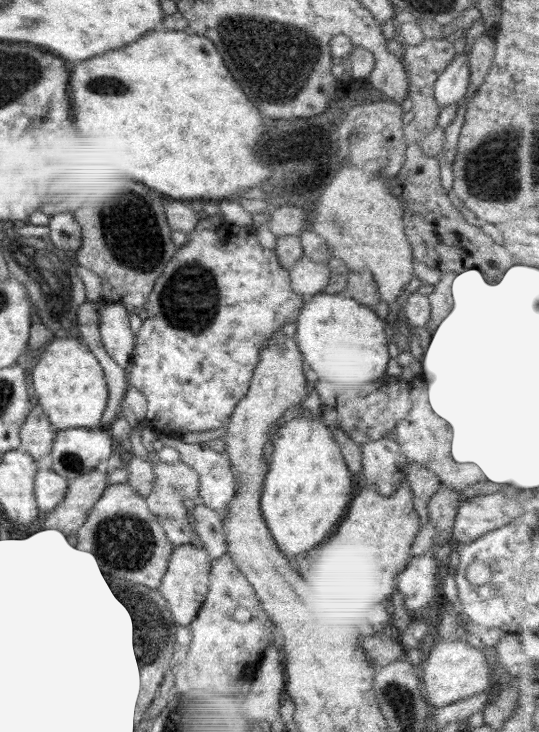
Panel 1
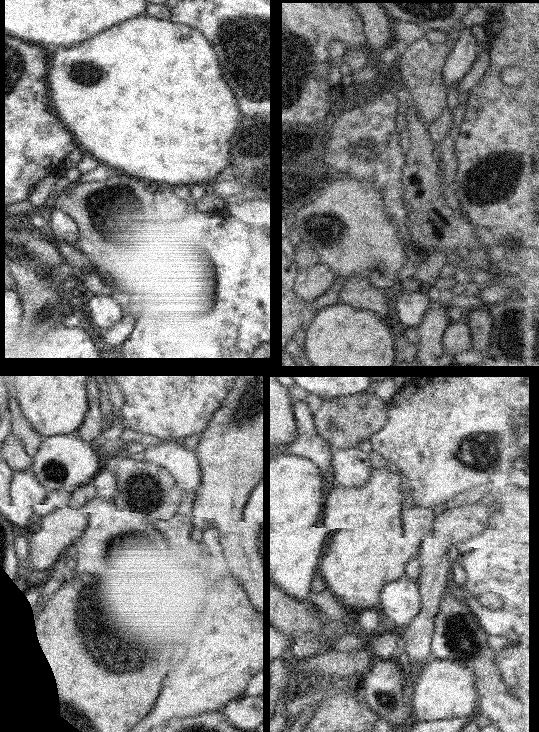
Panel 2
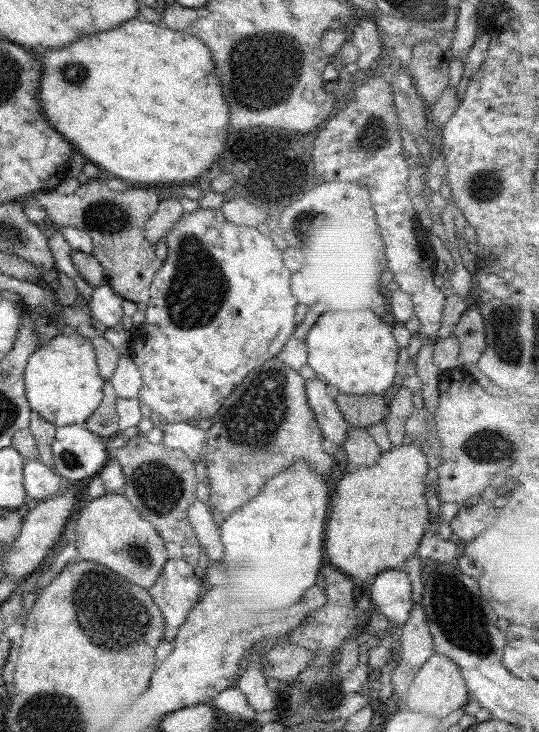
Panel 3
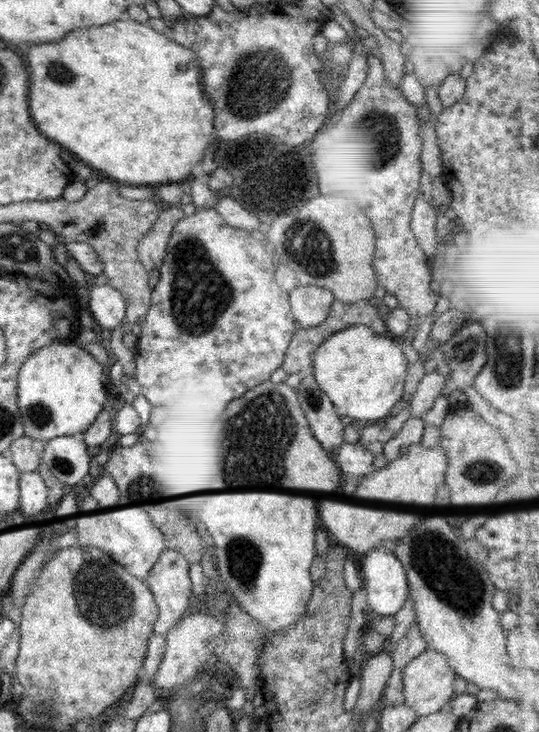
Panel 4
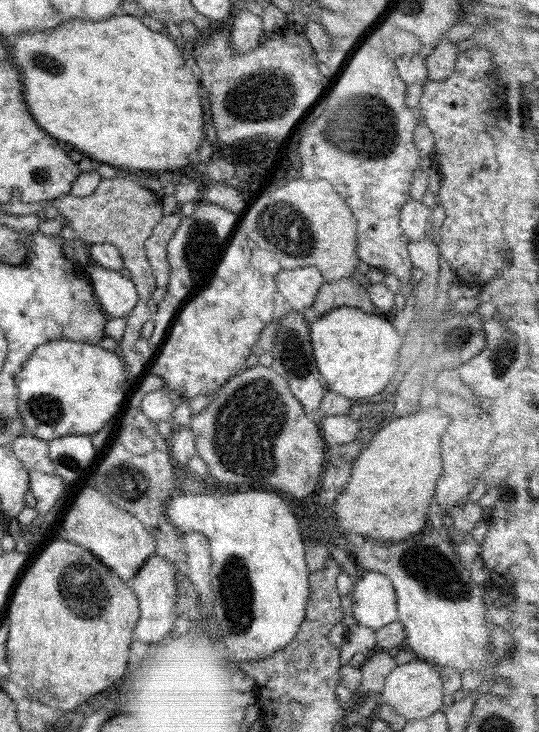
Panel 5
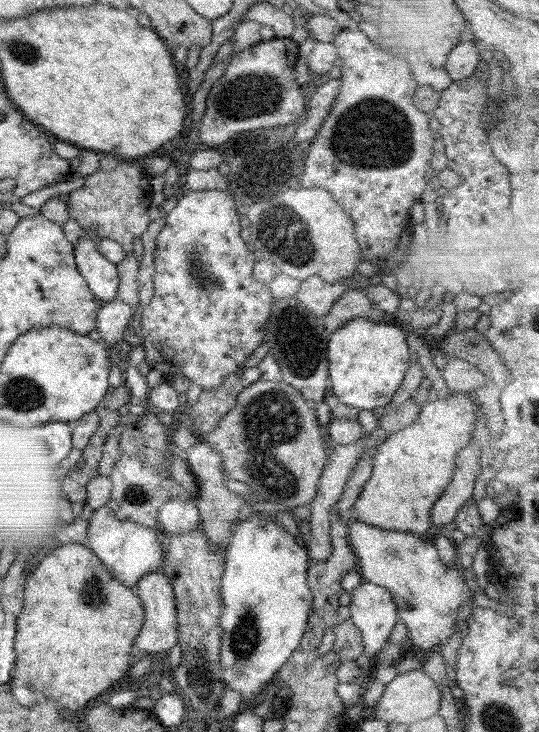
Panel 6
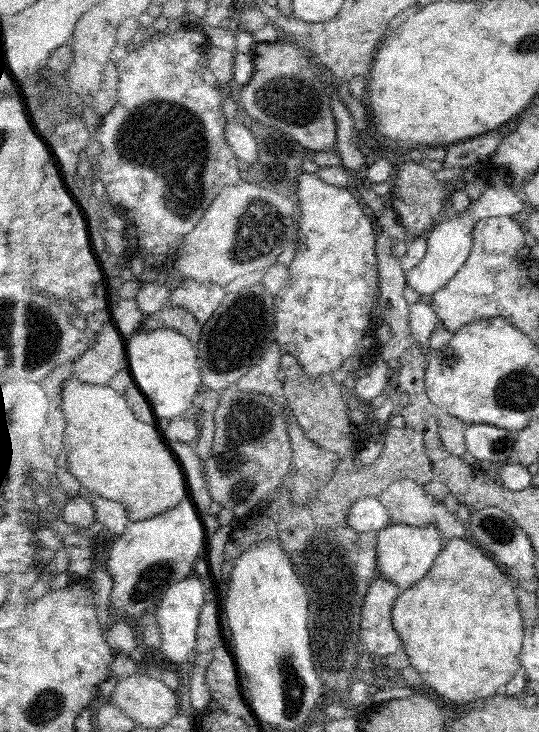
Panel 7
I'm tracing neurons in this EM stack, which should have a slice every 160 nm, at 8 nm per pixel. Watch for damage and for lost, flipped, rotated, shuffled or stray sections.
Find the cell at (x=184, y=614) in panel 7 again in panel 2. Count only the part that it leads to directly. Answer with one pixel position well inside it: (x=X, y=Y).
(x=400, y=600)

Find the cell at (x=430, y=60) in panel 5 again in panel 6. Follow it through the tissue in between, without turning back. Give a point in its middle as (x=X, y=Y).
(x=464, y=60)

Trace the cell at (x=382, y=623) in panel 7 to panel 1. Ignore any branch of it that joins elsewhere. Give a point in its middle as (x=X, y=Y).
(x=185, y=586)

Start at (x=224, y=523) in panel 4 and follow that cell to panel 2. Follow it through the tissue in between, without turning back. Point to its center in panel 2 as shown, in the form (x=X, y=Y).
(x=279, y=512)

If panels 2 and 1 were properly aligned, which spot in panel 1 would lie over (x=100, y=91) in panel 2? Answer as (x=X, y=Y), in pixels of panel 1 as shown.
(x=105, y=99)

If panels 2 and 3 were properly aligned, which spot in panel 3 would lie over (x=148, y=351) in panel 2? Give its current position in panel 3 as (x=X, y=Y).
(x=153, y=359)

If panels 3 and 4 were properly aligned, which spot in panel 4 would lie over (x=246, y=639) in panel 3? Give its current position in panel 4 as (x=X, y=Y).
(x=245, y=628)

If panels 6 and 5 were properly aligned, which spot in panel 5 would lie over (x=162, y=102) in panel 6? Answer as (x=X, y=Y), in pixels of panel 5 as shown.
(x=169, y=107)

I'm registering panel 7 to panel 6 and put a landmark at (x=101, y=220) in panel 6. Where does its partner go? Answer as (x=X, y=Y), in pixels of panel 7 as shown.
(x=433, y=221)

